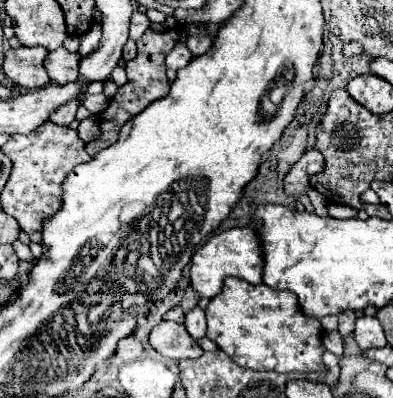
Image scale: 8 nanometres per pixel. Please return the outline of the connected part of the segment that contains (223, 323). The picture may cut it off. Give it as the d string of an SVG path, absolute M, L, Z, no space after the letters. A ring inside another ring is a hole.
M226 277L224 289L210 299L206 307L206 319L208 319L208 339L212 339L230 359L234 359L240 367L258 369L258 371L286 371L298 372L322 372L322 325L318 319L310 319L306 315L300 315L296 295L290 291L276 291L268 285L252 285L244 279Z

